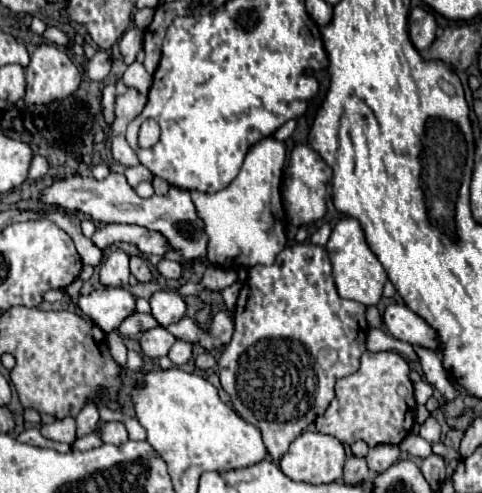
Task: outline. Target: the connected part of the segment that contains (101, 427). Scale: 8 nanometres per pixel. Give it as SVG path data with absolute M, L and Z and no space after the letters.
M99 420L97 424L97 434L105 444L123 444L127 442L127 428L123 422L103 422Z

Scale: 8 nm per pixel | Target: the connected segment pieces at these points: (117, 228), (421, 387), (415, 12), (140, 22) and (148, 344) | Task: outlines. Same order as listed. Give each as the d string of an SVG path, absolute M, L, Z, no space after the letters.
M107 224L105 228L97 230L91 240L101 250L109 248L113 242L131 242L147 256L149 254L165 256L167 252L173 250L173 246L165 242L163 234L157 234L155 230L145 230L143 226L137 224Z
M421 380L421 382L415 384L415 400L417 400L417 404L425 404L431 394L433 394L433 388L425 380Z
M413 8L409 14L409 38L417 52L427 50L435 38L435 18L423 8Z
M141 8L141 10L137 10L135 16L133 16L133 20L135 20L137 28L145 30L149 26L149 22L153 20L153 8Z
M161 326L143 332L141 338L139 338L141 354L147 356L147 358L167 356L167 352L169 352L169 348L173 346L173 342L175 342L175 336L169 334L169 332L167 332L165 328L161 328Z

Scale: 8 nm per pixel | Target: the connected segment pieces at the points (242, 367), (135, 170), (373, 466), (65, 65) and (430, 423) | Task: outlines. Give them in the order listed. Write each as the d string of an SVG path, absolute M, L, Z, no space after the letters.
M303 242L285 246L271 266L257 264L249 268L249 278L239 290L233 322L233 338L219 358L221 386L231 396L235 412L261 430L263 442L277 464L289 444L327 410L335 396L335 382L357 372L369 330L365 306L337 294L325 248Z
M133 166L133 168L125 168L125 178L127 178L127 182L135 188L139 182L143 182L143 180L147 180L147 182L151 182L153 180L153 174L145 168L145 166Z
M385 444L385 446L375 446L369 450L367 454L367 464L369 464L369 470L373 474L381 474L385 472L393 462L399 460L399 446L395 444Z
M41 44L31 54L31 62L25 68L27 90L25 102L45 104L57 98L67 98L77 90L81 74L77 66L53 44Z
M429 416L423 424L421 424L421 432L419 432L421 438L425 438L427 442L439 442L439 436L441 436L441 426L437 424L437 420L433 416Z

